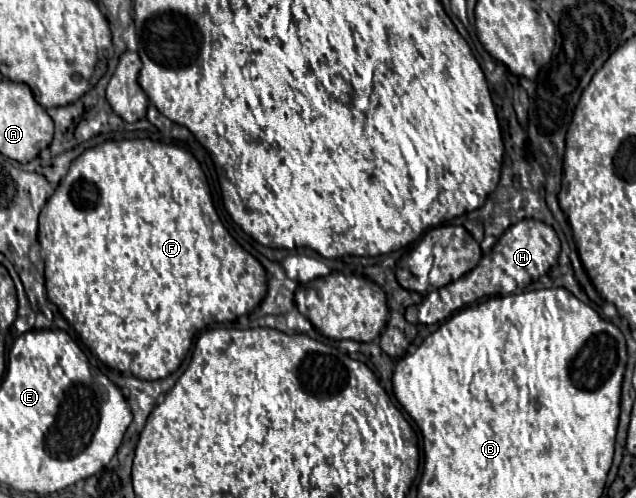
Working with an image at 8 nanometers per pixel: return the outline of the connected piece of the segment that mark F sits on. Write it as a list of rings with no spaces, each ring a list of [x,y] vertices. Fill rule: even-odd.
[[[124,139],[124,141],[106,141],[98,147],[84,151],[68,169],[68,175],[60,181],[54,195],[48,199],[44,211],[39,215],[38,239],[41,245],[41,256],[45,264],[44,276],[48,299],[60,309],[64,319],[76,329],[82,343],[108,367],[122,373],[132,373],[138,379],[164,379],[176,371],[190,351],[194,337],[203,330],[225,322],[232,322],[236,317],[250,313],[266,295],[266,271],[264,267],[246,253],[234,237],[222,225],[206,183],[206,175],[200,169],[196,157],[176,145],[164,145],[152,139]]]

